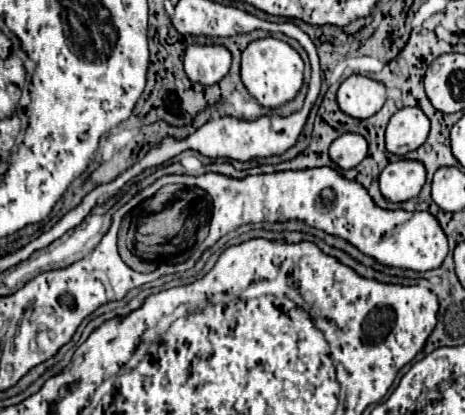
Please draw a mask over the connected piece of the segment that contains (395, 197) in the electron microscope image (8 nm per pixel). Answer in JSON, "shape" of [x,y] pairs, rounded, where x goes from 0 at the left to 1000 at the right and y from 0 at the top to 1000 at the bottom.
{"shape":[[[860,383],[826,402],[813,446],[817,446],[817,465],[839,489],[865,489],[895,475],[912,436],[916,436],[916,407],[903,388]]]}

